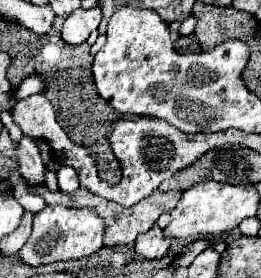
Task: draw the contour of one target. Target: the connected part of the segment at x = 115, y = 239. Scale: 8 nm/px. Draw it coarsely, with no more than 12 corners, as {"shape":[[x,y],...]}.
{"shape":[[36,186],[48,204],[90,208],[106,224],[104,246],[132,248],[182,192],[154,190],[126,208],[82,188],[74,196]]}

